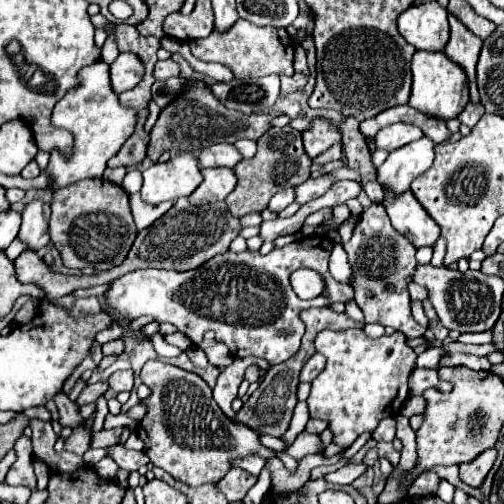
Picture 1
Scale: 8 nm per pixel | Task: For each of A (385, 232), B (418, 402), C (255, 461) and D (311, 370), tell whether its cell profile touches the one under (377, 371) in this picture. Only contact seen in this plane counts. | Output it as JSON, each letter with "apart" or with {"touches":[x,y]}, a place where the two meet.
{"A":{"touches":[403,333]},"B":{"touches":[402,404]},"C":"apart","D":{"touches":[325,364]}}

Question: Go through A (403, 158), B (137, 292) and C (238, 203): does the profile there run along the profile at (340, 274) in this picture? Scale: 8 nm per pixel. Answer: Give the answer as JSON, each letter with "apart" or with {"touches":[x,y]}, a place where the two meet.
{"A":"apart","B":{"touches":[330,271]},"C":"apart"}

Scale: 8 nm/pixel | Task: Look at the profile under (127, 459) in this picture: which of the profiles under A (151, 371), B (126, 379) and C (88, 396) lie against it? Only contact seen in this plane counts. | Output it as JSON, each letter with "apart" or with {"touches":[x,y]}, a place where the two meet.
{"A":{"touches":[147,455]},"B":"apart","C":"apart"}

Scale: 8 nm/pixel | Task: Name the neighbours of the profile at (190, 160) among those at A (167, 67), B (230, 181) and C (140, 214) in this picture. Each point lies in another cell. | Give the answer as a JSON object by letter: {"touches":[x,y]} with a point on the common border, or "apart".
{"A":"apart","B":{"touches":[199,184]},"C":{"touches":[156,203]}}

